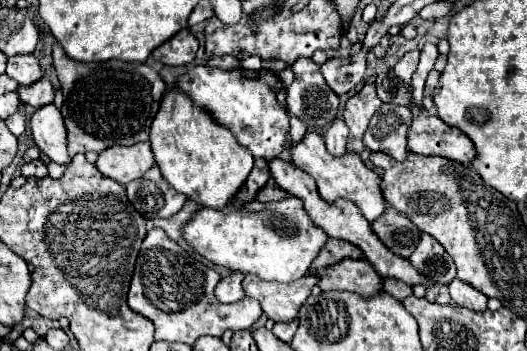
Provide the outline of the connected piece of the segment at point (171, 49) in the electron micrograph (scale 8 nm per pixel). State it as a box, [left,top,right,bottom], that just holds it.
[152,28,200,66]

